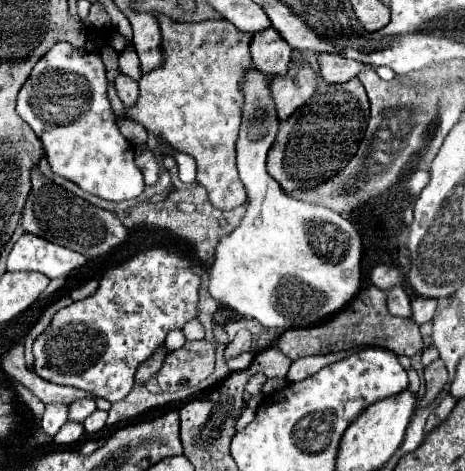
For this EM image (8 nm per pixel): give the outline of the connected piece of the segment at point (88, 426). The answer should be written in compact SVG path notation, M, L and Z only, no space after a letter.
M96 409L90 417L86 417L86 421L84 421L86 433L96 433L96 431L104 429L106 417L108 417L108 413L106 413L106 411L100 411L100 409Z

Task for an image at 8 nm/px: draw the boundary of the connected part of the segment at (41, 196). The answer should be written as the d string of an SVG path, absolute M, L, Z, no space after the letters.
M38 165L32 171L32 191L22 211L22 227L26 233L32 233L56 245L68 247L86 257L98 257L108 253L116 245L124 243L128 235L126 227L120 223L120 219L114 213L98 209L88 201L76 197L74 193L66 191L64 187L56 185L54 181L50 181L40 173Z

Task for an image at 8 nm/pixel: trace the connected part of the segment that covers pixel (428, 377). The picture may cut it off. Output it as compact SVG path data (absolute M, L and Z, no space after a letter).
M442 359L432 361L426 371L424 371L424 385L426 385L426 397L420 401L420 407L432 403L432 399L436 399L436 395L442 391L442 387L448 381L448 373L446 373L446 365L442 363Z

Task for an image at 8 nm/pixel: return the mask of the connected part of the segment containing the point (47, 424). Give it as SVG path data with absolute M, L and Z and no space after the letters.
M50 403L50 405L46 405L46 411L42 415L42 431L46 435L54 437L66 421L68 421L68 405Z

